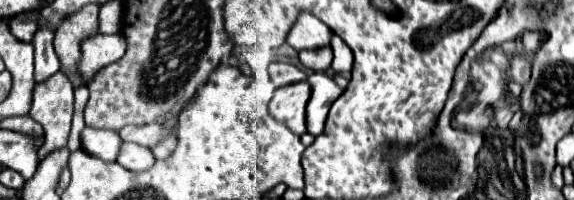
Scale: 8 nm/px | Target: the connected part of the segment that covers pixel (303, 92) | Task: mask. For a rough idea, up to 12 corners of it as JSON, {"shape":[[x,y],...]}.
{"shape":[[308,81],[276,89],[268,111],[306,133]]}

